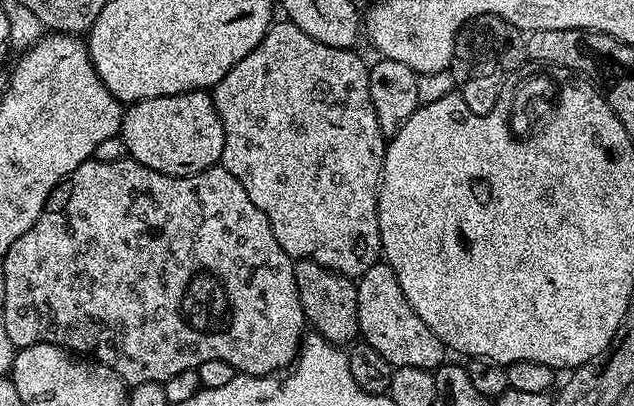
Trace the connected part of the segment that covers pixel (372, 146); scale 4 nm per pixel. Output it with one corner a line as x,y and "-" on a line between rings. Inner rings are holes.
279,20
271,24
270,29
260,39
260,43
220,83
214,86
212,96
214,106
224,127
224,151
222,152
221,168
228,170
236,179
240,179
240,187
248,191
248,199
264,211
268,223
272,227
272,235
276,235
276,243
284,247
286,254
295,259
309,259
324,267
343,273
346,277
357,279
368,271
368,267
379,264
383,256
380,227
378,226
378,186
382,184
382,164
386,158
387,137
380,131
380,123
376,119
376,111
370,98
370,70
367,62
357,57
354,49
337,49
324,43
316,43
312,35
304,35
300,27
290,21

